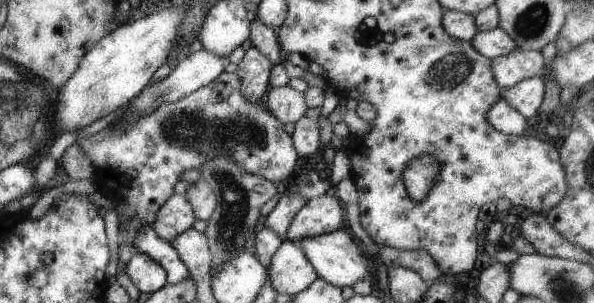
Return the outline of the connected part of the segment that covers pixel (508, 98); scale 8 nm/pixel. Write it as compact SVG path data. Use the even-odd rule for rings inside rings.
M535 76L502 91L502 98L509 106L518 110L526 119L533 118L544 103L546 82L541 77Z

